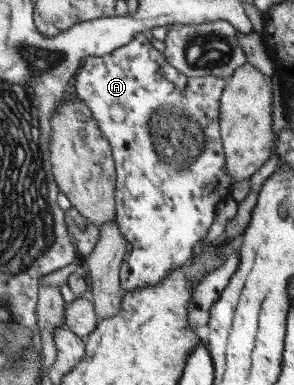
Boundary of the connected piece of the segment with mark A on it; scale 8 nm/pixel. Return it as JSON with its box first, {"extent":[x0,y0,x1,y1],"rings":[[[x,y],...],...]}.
{"extent":[73,33,232,292],"rings":[[[136,33],[128,44],[114,50],[114,52],[102,56],[89,56],[82,61],[75,78],[73,79],[77,96],[84,100],[86,105],[92,111],[92,117],[96,119],[100,131],[108,139],[114,159],[117,184],[115,187],[116,202],[116,223],[120,227],[120,233],[126,239],[129,246],[129,252],[125,256],[120,268],[120,286],[124,292],[134,291],[138,287],[146,287],[146,285],[154,285],[158,281],[164,279],[172,269],[184,265],[193,258],[194,248],[200,244],[202,238],[206,238],[206,234],[216,218],[216,208],[218,203],[222,203],[231,194],[232,179],[226,174],[226,157],[222,146],[220,136],[220,100],[223,94],[223,88],[228,82],[227,78],[220,76],[206,75],[190,78],[182,71],[171,66],[166,59],[165,53],[159,52],[152,43],[146,38],[144,33]]]}

